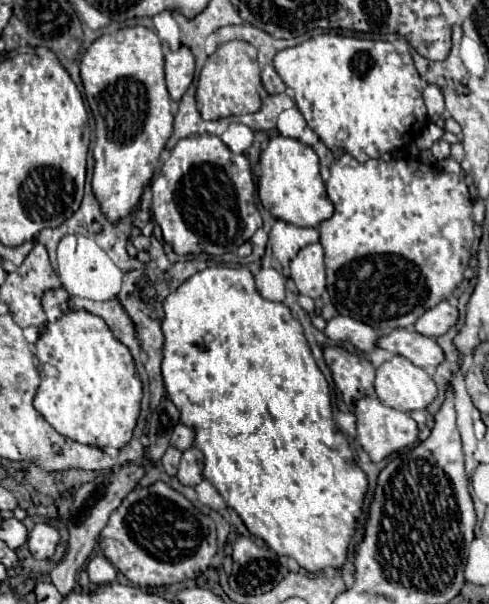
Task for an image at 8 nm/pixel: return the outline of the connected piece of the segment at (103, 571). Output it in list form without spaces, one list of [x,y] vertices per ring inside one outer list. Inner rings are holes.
[[[93,557],[87,565],[87,575],[93,585],[115,581],[115,567],[105,557]]]

